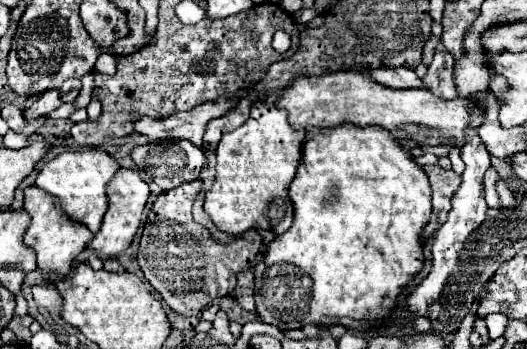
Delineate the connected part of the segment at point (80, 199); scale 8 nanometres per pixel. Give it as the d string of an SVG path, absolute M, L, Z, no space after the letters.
M90 148L82 152L62 152L54 160L44 164L36 178L36 186L60 198L60 206L70 218L76 218L78 222L84 222L92 232L98 232L108 206L106 184L118 168L120 164L100 148Z

